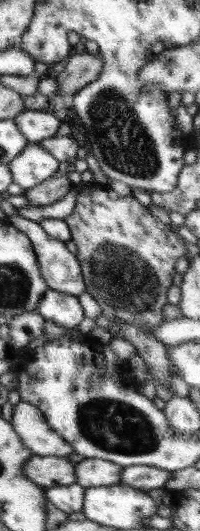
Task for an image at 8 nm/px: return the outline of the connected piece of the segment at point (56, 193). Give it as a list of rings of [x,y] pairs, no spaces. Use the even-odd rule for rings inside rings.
[[[68,173],[54,174],[53,177],[41,183],[39,186],[26,189],[24,194],[29,204],[35,207],[45,207],[62,199],[73,187]]]

